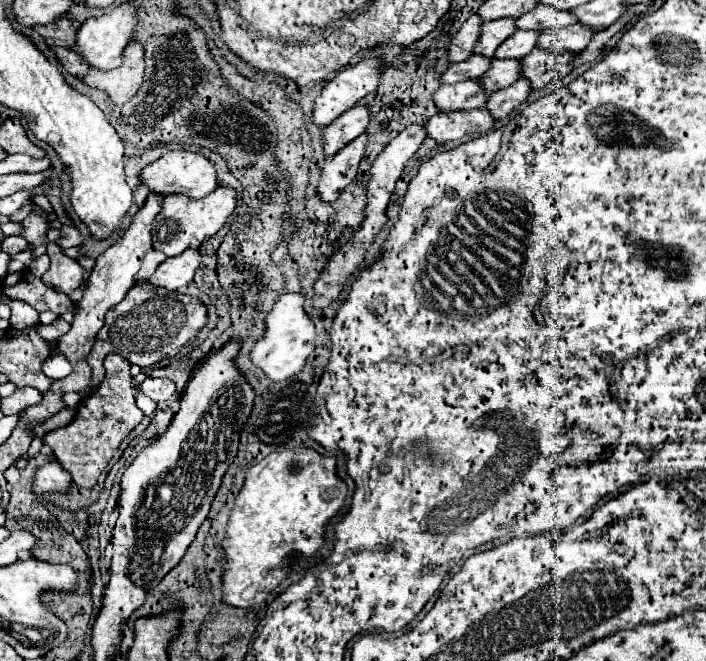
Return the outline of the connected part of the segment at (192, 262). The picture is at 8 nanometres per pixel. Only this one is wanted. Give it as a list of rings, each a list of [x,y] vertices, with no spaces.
[[[183,251],[183,255],[169,257],[149,277],[149,283],[157,285],[157,287],[171,289],[171,291],[185,289],[193,281],[199,261],[201,261],[199,251]]]

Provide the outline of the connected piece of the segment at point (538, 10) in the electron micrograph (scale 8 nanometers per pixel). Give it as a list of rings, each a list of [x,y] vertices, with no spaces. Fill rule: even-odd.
[[[537,5],[535,9],[519,17],[515,21],[515,27],[525,31],[545,31],[549,27],[567,27],[573,23],[575,23],[575,15],[571,15],[571,11],[555,11],[553,7]]]

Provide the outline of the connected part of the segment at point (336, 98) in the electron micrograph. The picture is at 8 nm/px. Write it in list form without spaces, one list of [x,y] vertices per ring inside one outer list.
[[[365,59],[355,67],[339,71],[315,99],[311,121],[325,127],[335,119],[335,115],[341,115],[369,95],[377,87],[379,79],[381,67],[373,59]]]

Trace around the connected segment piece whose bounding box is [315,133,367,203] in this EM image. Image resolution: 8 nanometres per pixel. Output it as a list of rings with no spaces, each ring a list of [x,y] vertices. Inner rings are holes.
[[[363,133],[325,161],[321,169],[319,185],[315,189],[317,197],[323,203],[335,201],[339,191],[343,191],[347,183],[353,183],[357,179],[357,165],[365,153],[365,141],[367,141],[367,135]]]

